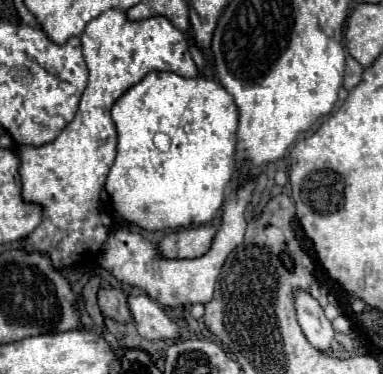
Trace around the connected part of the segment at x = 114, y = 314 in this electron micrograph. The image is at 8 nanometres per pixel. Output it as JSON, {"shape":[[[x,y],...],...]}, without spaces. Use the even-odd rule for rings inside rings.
{"shape":[[[99,289],[97,293],[97,303],[103,315],[115,319],[117,323],[127,323],[131,319],[131,311],[127,305],[127,295],[121,289]]]}

